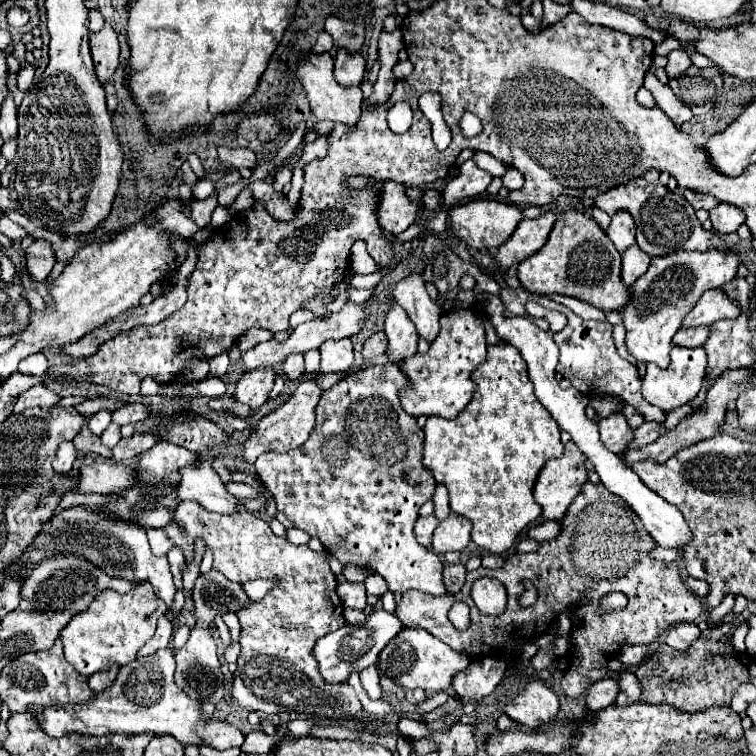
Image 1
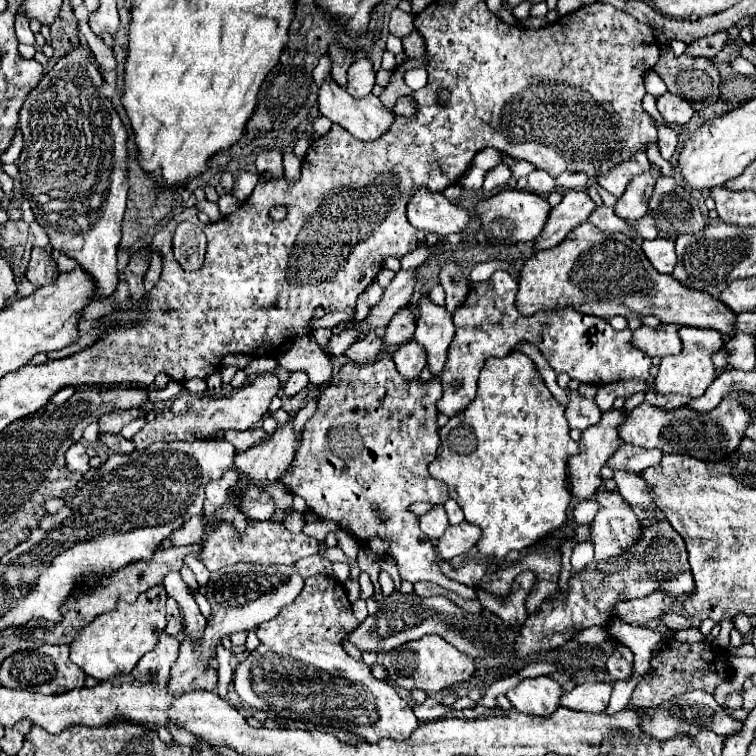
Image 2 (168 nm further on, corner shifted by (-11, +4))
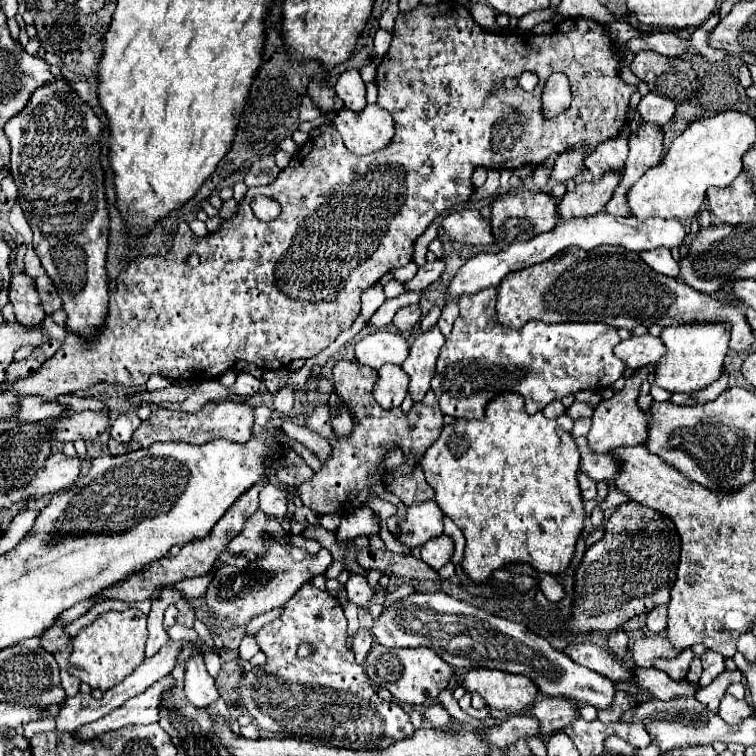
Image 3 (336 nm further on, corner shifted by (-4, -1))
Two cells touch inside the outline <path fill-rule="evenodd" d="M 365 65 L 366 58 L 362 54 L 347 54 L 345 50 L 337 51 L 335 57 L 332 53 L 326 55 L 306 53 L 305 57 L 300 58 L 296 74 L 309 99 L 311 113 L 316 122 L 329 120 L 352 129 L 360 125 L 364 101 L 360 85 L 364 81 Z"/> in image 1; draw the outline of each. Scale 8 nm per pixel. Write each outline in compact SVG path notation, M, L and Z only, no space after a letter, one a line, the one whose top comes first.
M345 50L335 53L333 75L335 81L345 88L360 87L364 81L366 58L360 53L347 54Z
M306 53L305 57L300 58L296 74L303 85L304 93L309 99L311 113L316 122L329 120L335 124L342 124L343 127L354 129L360 125L364 96L361 87L345 88L335 81L334 65L335 60L332 53L326 55Z

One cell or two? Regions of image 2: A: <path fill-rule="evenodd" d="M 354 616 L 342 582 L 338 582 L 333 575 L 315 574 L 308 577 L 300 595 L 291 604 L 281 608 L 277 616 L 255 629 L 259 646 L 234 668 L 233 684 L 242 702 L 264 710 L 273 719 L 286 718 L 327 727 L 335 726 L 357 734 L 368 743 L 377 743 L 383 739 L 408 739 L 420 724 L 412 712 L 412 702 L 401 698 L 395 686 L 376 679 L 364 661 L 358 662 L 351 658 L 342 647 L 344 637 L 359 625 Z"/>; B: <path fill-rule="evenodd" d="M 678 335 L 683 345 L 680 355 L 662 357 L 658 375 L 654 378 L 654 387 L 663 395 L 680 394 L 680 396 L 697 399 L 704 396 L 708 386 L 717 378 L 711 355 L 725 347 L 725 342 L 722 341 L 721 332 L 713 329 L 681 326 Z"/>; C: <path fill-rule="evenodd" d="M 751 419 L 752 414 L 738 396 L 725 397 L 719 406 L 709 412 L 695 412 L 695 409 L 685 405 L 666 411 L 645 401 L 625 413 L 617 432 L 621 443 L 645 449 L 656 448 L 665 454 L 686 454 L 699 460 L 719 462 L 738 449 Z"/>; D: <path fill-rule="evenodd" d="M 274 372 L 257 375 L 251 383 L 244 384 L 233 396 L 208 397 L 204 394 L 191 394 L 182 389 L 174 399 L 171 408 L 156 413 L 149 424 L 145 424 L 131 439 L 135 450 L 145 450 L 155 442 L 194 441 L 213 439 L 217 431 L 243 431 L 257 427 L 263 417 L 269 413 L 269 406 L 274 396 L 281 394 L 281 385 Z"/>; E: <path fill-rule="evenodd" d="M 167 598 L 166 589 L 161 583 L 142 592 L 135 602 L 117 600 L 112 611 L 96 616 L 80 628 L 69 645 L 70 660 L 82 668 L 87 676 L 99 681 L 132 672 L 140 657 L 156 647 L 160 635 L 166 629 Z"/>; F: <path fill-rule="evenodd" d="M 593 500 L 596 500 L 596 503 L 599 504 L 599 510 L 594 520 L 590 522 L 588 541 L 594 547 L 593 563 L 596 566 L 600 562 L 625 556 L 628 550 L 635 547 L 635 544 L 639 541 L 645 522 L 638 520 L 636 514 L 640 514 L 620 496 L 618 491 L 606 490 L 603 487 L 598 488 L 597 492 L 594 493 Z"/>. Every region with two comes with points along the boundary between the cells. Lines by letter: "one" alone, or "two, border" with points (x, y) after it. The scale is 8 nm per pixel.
A: one
B: one
C: one
D: one
E: one
F: one

